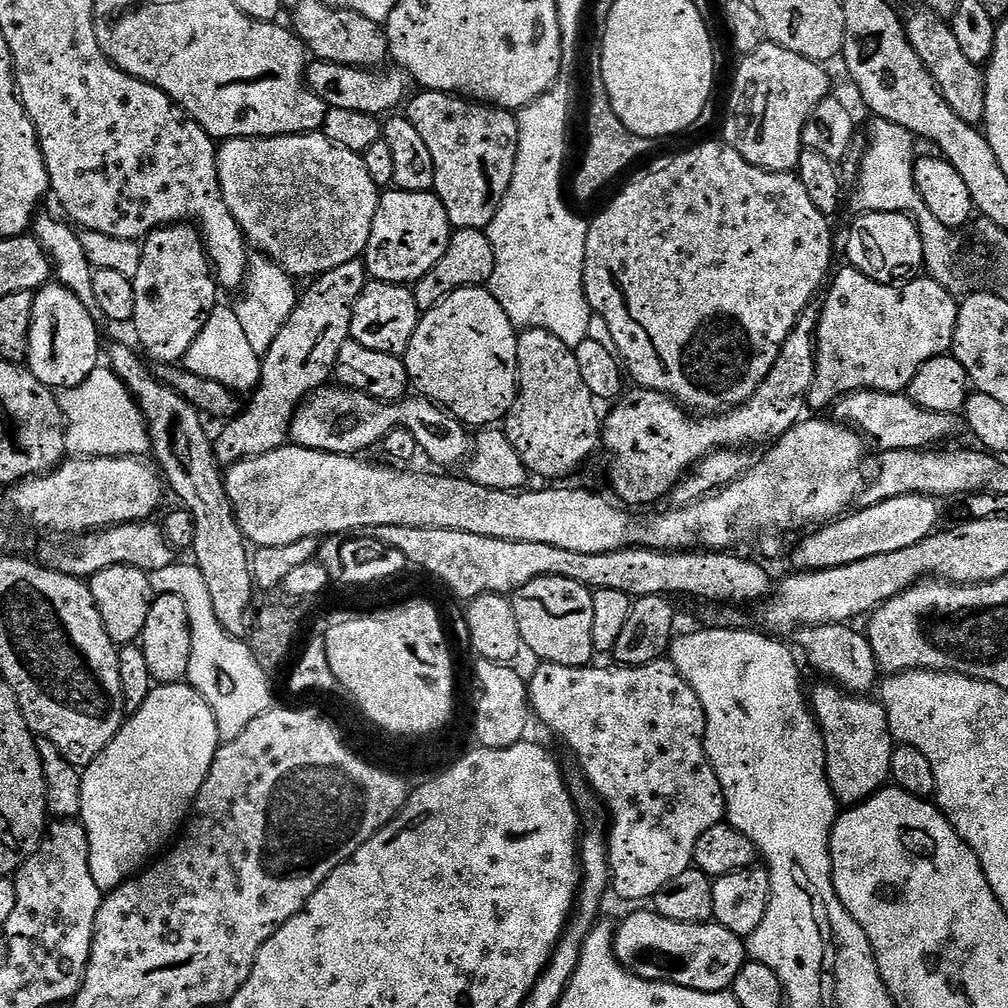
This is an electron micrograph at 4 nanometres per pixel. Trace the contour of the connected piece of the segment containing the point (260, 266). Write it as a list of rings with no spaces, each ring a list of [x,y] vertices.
[[[256,254],[249,259],[248,273],[242,289],[244,300],[235,301],[234,307],[238,314],[238,323],[246,333],[246,339],[250,341],[254,354],[265,356],[270,346],[274,346],[274,338],[278,338],[282,326],[286,326],[290,314],[294,314],[298,299],[296,284],[297,281],[289,276],[285,268],[281,268],[267,256]]]

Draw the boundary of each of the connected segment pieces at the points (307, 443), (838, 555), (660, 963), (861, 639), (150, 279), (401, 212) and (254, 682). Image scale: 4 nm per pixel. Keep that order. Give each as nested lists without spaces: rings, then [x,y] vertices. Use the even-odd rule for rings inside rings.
[[[325,386],[313,392],[297,408],[292,419],[291,443],[300,448],[333,452],[339,456],[364,454],[367,448],[379,445],[396,428],[407,428],[417,440],[419,451],[436,464],[463,465],[469,459],[474,443],[469,429],[438,404],[419,394],[399,402],[375,400],[343,386]],[[469,435],[469,436],[468,436]]]
[[[910,494],[909,496],[903,496],[902,498],[890,498],[886,502],[878,502],[874,506],[869,508],[861,507],[860,512],[849,511],[843,518],[837,518],[831,522],[825,523],[823,526],[817,527],[813,536],[808,537],[802,541],[800,545],[792,552],[792,568],[802,572],[821,572],[822,570],[830,570],[831,568],[837,568],[838,566],[850,566],[850,562],[862,562],[862,558],[874,558],[878,554],[894,554],[894,550],[906,550],[906,546],[914,546],[918,542],[922,542],[933,532],[937,531],[938,525],[936,524],[940,520],[940,508],[935,499],[930,496],[919,496],[918,494]]]
[[[655,910],[630,913],[615,929],[612,949],[616,951],[616,957],[621,966],[635,976],[641,976],[643,980],[677,984],[699,992],[727,993],[732,987],[734,978],[738,978],[738,970],[742,970],[746,962],[745,941],[722,925],[715,922],[706,924],[674,922],[670,918],[662,918]]]
[[[820,624],[801,628],[795,633],[794,639],[808,656],[812,667],[853,695],[871,693],[868,691],[873,688],[877,678],[879,681],[880,671],[867,635],[852,629],[851,625]]]
[[[191,223],[167,224],[144,237],[140,253],[142,262],[138,262],[138,274],[132,278],[134,314],[131,327],[136,327],[139,347],[149,361],[179,365],[190,346],[194,346],[194,338],[202,334],[202,326],[206,326],[210,314],[218,307],[218,285],[204,249],[204,238]]]
[[[388,190],[381,195],[378,210],[374,214],[374,226],[370,226],[370,242],[366,253],[366,267],[372,280],[381,280],[387,284],[415,285],[446,254],[448,240],[452,237],[453,227],[448,222],[448,215],[435,191],[402,192]]]
[[[173,562],[162,570],[148,573],[153,593],[169,592],[186,602],[186,614],[190,618],[190,666],[187,683],[210,706],[218,722],[221,741],[233,740],[254,722],[263,712],[273,707],[272,688],[268,685],[269,673],[258,666],[256,655],[243,639],[231,636],[218,622],[214,614],[214,602],[210,602],[210,590],[206,590],[206,578],[195,563]]]

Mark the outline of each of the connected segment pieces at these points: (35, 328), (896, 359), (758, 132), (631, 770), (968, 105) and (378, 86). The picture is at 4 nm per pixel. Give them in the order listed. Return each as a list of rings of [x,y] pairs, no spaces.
[[[49,282],[35,293],[26,367],[38,382],[53,390],[73,388],[97,368],[102,360],[102,348],[100,352],[100,332],[95,319],[93,309],[82,306],[78,294],[58,282]]]
[[[844,266],[838,272],[831,277],[828,297],[820,308],[820,321],[814,333],[816,373],[808,391],[809,409],[831,409],[837,400],[852,392],[903,393],[910,386],[914,374],[918,374],[918,370],[922,370],[922,366],[930,362],[930,358],[945,355],[951,349],[954,338],[958,300],[938,281],[917,278],[900,287],[895,284],[879,284],[851,266]]]
[[[771,42],[758,46],[758,50],[739,62],[740,69],[737,70],[736,81],[732,84],[732,97],[728,100],[728,117],[724,120],[723,139],[734,150],[738,150],[738,154],[742,154],[746,162],[762,170],[795,172],[800,153],[805,151],[802,130],[810,114],[814,114],[814,108],[830,94],[828,76],[824,73],[825,65],[810,58],[802,58],[802,54],[794,54],[794,50],[786,50]]]
[[[661,658],[653,664],[643,664],[641,668],[625,668],[623,666],[611,666],[612,668],[596,668],[597,666],[585,666],[583,668],[571,668],[570,666],[558,666],[547,662],[540,662],[535,665],[536,673],[532,680],[527,681],[528,698],[531,711],[549,728],[557,732],[566,743],[572,747],[580,768],[584,771],[583,779],[589,788],[596,793],[601,805],[606,809],[607,819],[610,821],[608,834],[608,865],[612,871],[610,888],[611,891],[622,900],[648,900],[651,901],[666,886],[667,882],[674,882],[678,874],[693,867],[694,850],[698,846],[698,838],[706,834],[715,824],[725,819],[724,795],[722,786],[714,774],[708,756],[704,753],[704,735],[708,719],[702,710],[702,702],[697,698],[694,689],[684,681],[682,674],[672,664],[671,659]]]
[[[927,10],[907,17],[905,28],[911,48],[920,57],[928,73],[935,80],[947,104],[967,124],[981,125],[985,114],[985,78],[983,69],[968,59],[959,48],[951,25]]]
[[[313,59],[306,69],[306,79],[308,89],[318,98],[322,98],[322,102],[327,104],[329,108],[337,108],[338,110],[362,110],[366,114],[379,117],[380,112],[383,114],[391,113],[393,110],[405,103],[404,96],[404,80],[406,76],[403,71],[391,70],[392,72],[384,72],[385,70],[369,70],[367,68],[355,68],[354,66],[346,66],[345,64],[335,64],[329,60]]]

